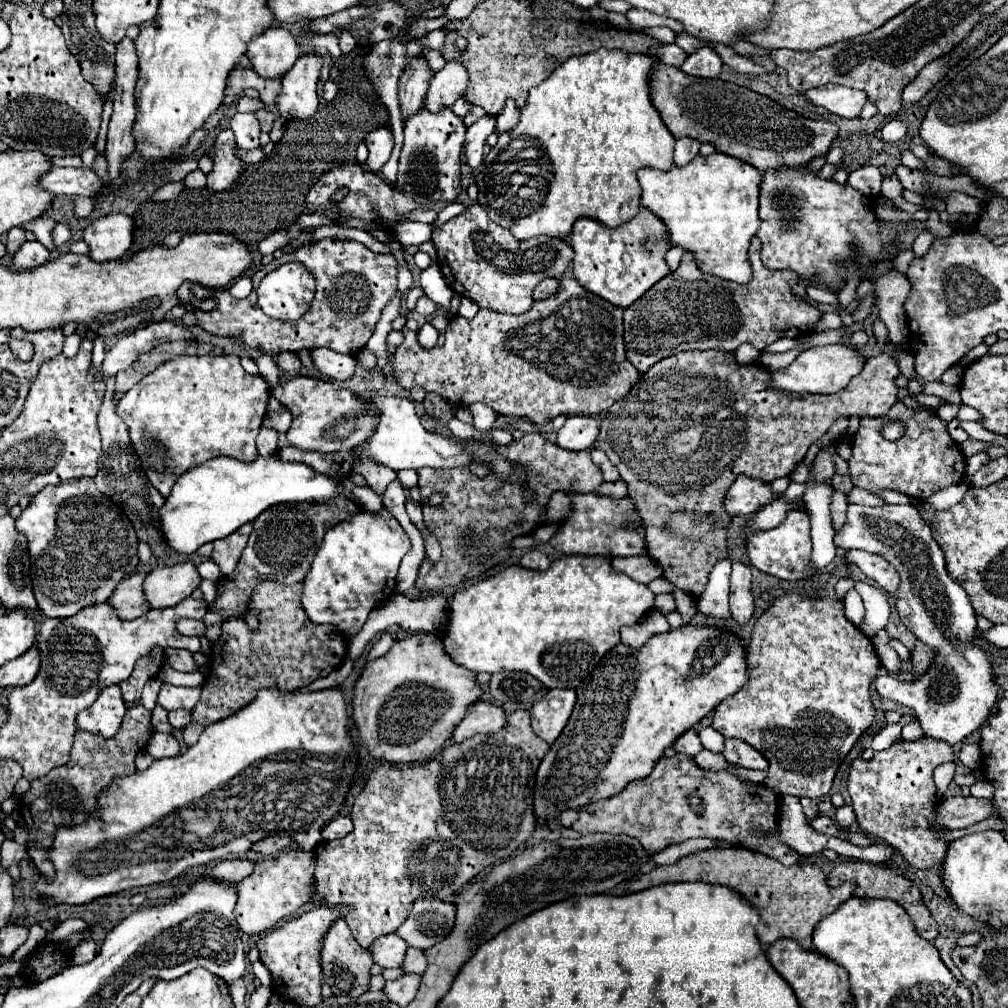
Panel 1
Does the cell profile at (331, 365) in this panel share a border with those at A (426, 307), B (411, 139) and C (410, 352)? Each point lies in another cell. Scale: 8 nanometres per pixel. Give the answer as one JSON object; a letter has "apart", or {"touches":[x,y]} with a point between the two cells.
{"A":"apart","B":"apart","C":"apart"}

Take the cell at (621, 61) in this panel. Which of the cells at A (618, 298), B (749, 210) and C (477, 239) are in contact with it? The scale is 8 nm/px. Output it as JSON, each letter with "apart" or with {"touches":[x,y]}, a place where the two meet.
{"A":{"touches":[602,222]},"B":{"touches":[639,181]},"C":{"touches":[511,232]}}

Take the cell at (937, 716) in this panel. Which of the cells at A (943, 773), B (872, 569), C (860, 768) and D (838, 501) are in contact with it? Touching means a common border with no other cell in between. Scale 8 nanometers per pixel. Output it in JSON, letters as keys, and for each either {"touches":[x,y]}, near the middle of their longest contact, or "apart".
{"A":"apart","B":{"touches":[884,559]},"C":{"touches":[938,739]},"D":{"touches":[844,517]}}

